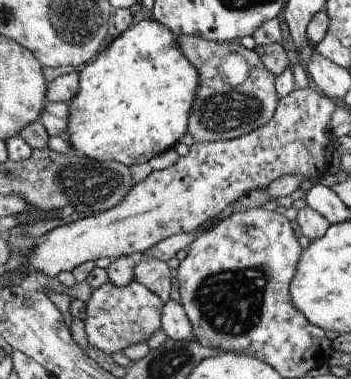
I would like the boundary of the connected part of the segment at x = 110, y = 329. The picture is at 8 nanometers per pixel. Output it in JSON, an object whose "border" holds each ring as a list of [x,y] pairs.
{"border":[[[131,281],[125,287],[105,283],[95,289],[85,309],[85,334],[89,345],[111,355],[138,343],[147,343],[151,335],[162,328],[164,303],[145,285]]]}

